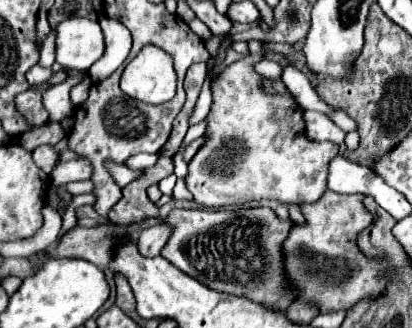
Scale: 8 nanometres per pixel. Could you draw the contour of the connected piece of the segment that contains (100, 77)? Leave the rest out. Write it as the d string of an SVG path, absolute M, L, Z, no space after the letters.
M107 16L99 18L99 24L105 34L105 52L103 56L89 68L89 78L93 82L103 82L107 80L127 58L131 50L131 34L129 30Z

